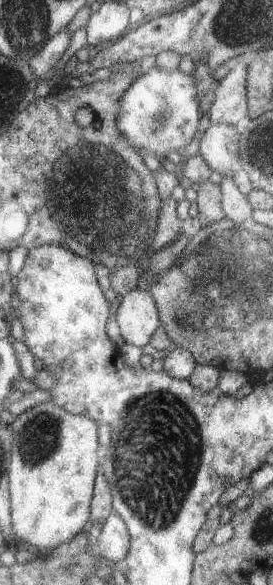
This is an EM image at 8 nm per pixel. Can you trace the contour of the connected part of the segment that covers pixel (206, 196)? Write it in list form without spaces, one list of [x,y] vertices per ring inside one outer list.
[[[209,179],[199,183],[195,201],[197,201],[197,221],[201,227],[207,227],[225,217],[221,207],[221,187],[211,183]]]

